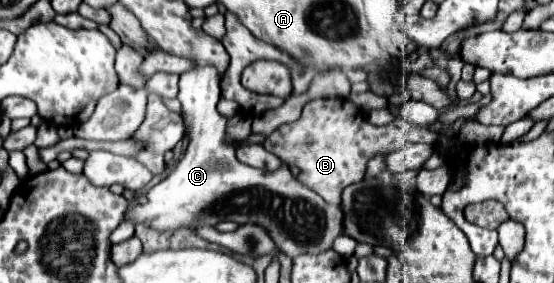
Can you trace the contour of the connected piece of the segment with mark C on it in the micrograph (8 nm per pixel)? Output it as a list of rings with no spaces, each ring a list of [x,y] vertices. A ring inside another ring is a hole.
[[[210,67],[190,69],[180,75],[178,101],[182,103],[182,119],[188,131],[188,149],[176,169],[148,191],[148,201],[138,205],[124,219],[144,223],[148,227],[166,231],[178,227],[216,225],[220,221],[234,221],[238,225],[254,223],[266,229],[278,251],[290,259],[302,253],[324,253],[332,249],[336,237],[344,233],[344,213],[340,205],[326,205],[326,201],[302,185],[286,165],[278,171],[262,171],[242,165],[236,157],[234,145],[224,141],[226,117],[216,111],[220,101],[220,77]]]

